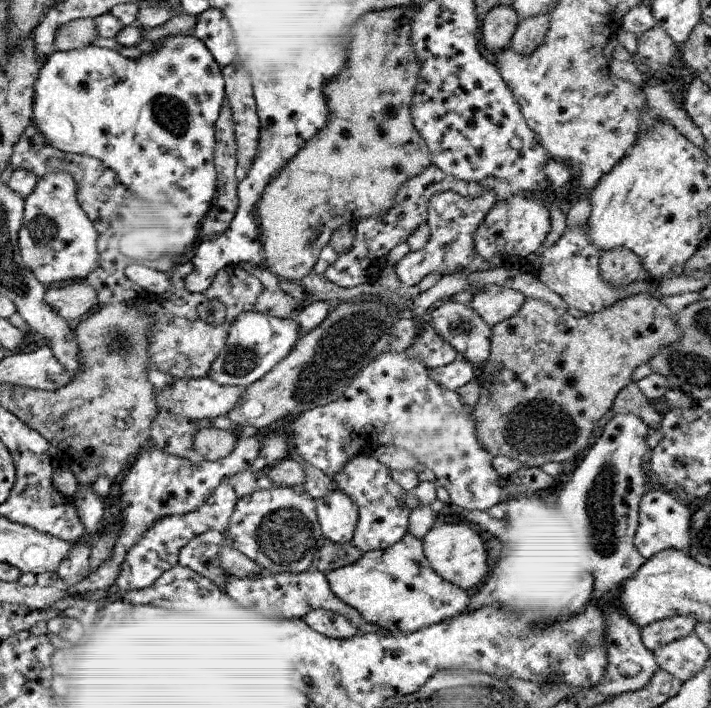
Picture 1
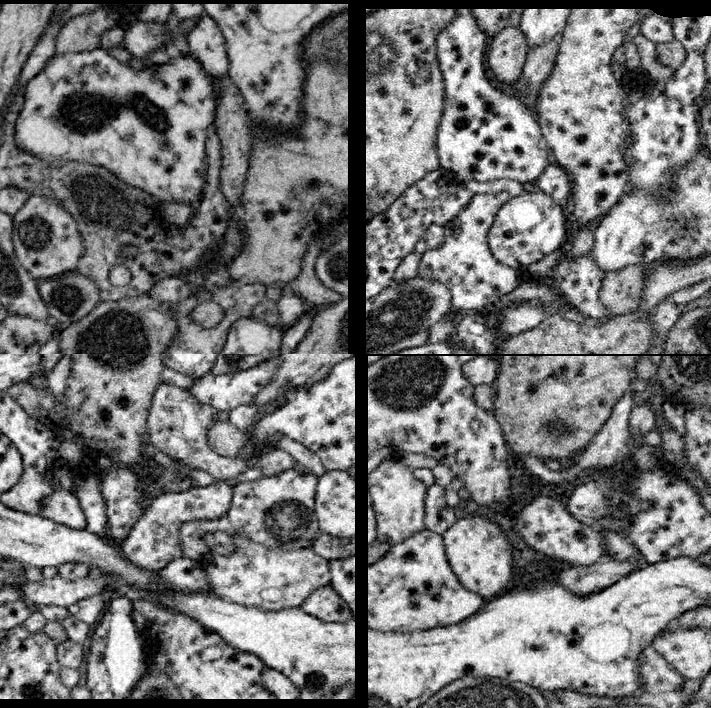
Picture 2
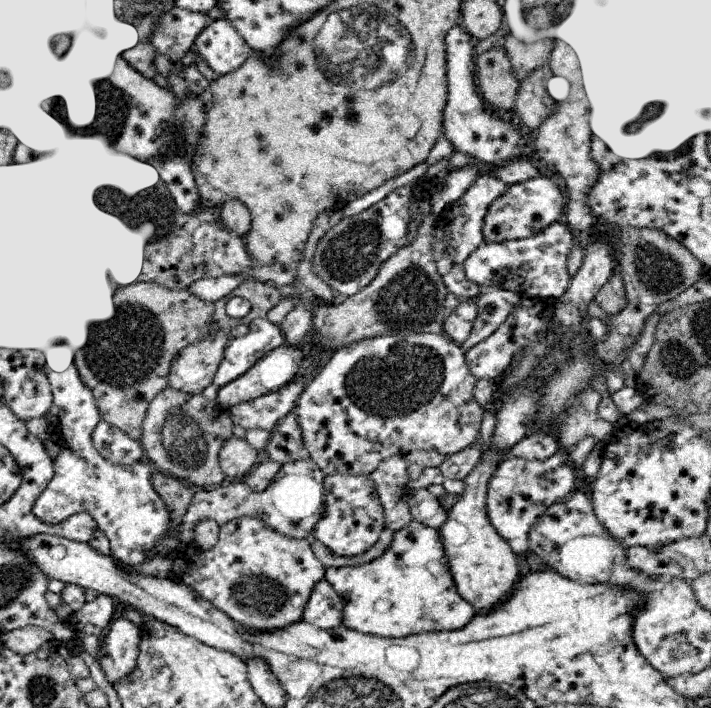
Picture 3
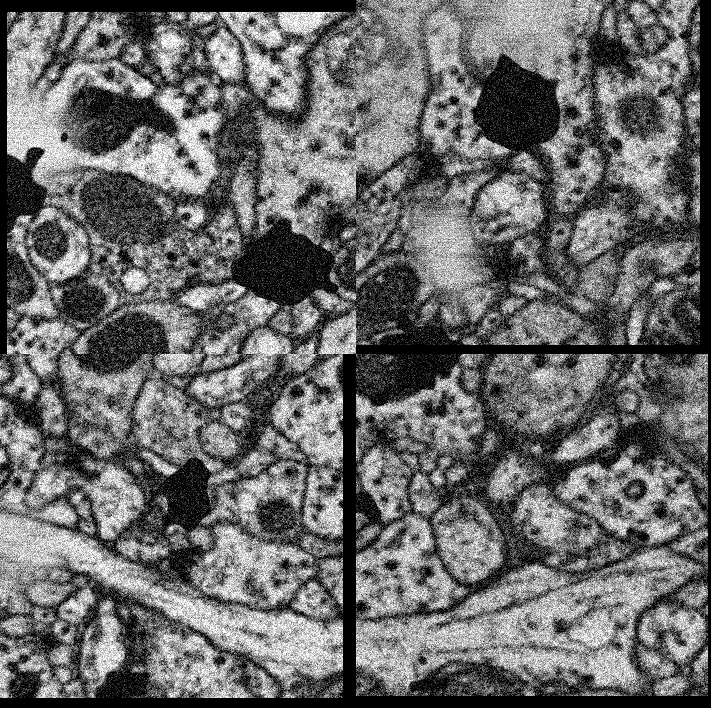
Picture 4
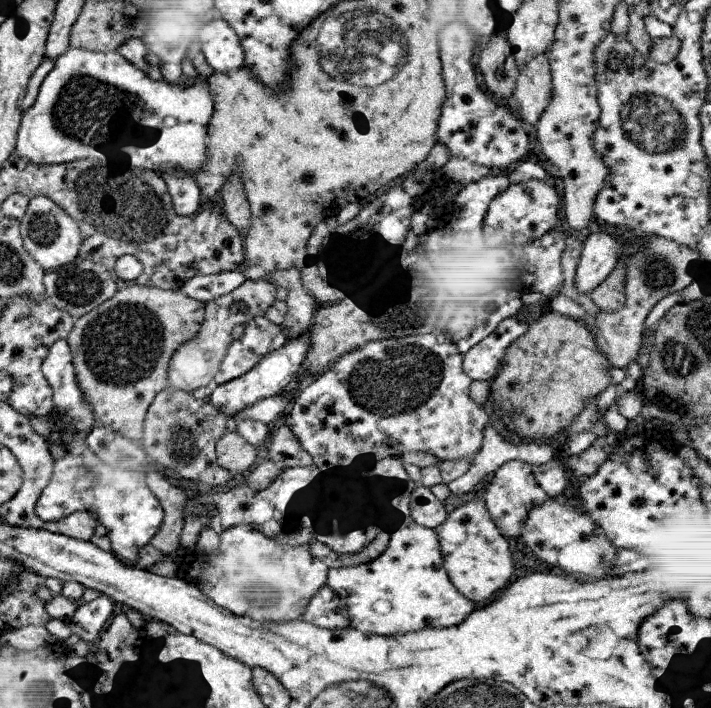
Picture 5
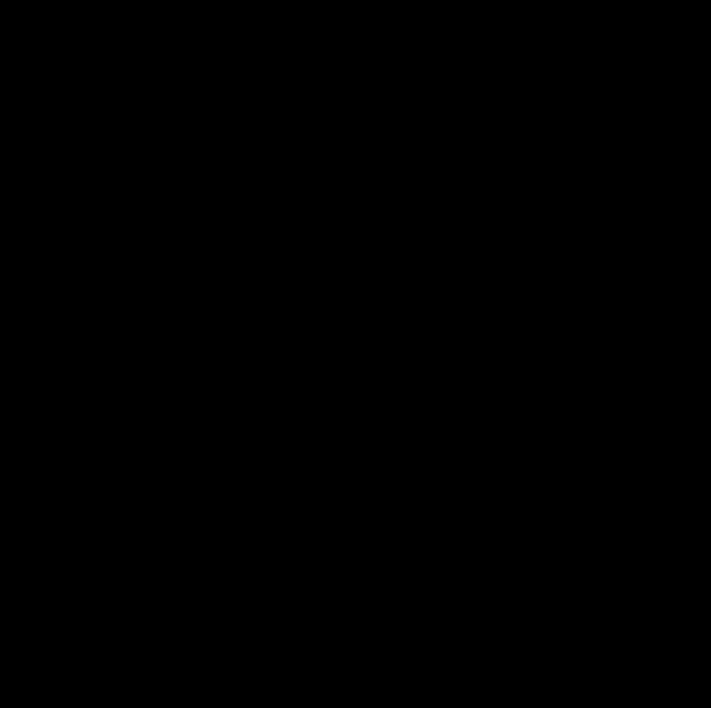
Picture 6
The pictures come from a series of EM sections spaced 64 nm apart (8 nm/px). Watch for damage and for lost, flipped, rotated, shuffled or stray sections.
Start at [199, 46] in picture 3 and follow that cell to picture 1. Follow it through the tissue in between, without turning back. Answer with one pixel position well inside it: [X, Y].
[212, 28]

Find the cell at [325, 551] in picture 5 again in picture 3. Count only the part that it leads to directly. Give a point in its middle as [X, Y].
[321, 552]

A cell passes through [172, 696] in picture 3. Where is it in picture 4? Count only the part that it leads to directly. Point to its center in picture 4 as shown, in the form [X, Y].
[211, 685]

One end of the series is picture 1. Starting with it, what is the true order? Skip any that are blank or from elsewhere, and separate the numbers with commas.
1, 2, 4, 5, 3

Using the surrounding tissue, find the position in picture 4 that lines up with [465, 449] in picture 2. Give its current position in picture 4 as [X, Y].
[450, 434]

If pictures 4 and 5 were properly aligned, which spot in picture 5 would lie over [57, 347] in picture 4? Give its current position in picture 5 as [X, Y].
[51, 336]

